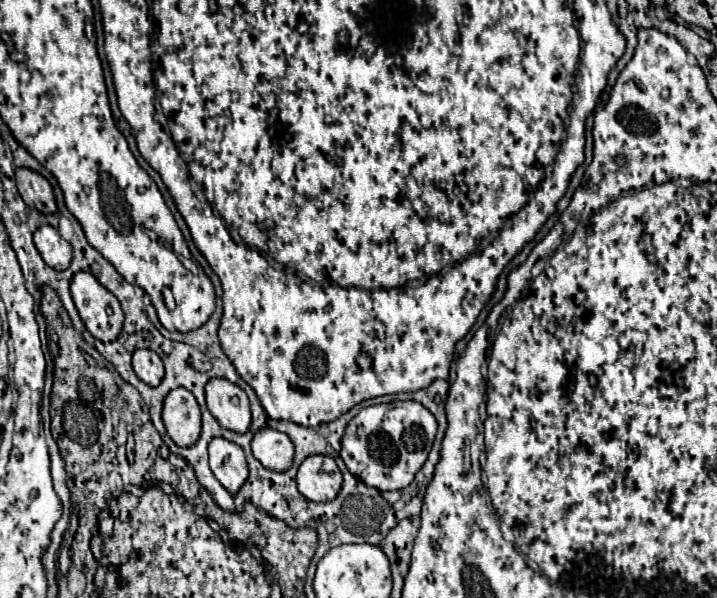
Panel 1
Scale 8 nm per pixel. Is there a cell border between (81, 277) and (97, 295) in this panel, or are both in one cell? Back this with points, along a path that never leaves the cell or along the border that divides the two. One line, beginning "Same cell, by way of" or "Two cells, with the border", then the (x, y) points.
Same cell, by way of (88, 286)

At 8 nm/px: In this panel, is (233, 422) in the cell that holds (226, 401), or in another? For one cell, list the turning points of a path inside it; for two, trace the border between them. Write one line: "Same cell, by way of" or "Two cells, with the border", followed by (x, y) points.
Same cell, by way of (233, 412)

